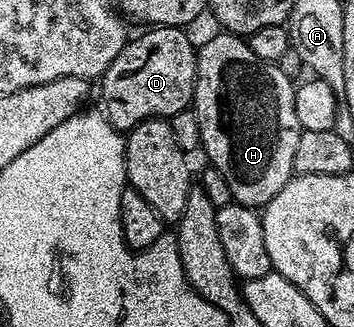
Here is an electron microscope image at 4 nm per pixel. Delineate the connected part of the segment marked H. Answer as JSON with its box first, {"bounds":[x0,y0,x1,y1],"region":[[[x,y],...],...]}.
{"bounds":[193,30,301,210],"region":[[[226,30],[220,31],[218,34],[220,36],[211,36],[203,45],[201,43],[199,44],[195,57],[197,74],[195,75],[193,111],[197,118],[197,126],[201,126],[201,152],[202,155],[207,155],[206,163],[210,167],[221,170],[221,175],[225,177],[225,182],[229,182],[232,201],[237,204],[244,204],[246,208],[259,210],[262,209],[263,205],[268,204],[277,194],[281,194],[281,190],[289,183],[295,172],[295,155],[297,154],[297,142],[299,141],[301,131],[296,111],[294,110],[296,85],[293,83],[292,77],[281,74],[278,64],[270,64],[261,58],[257,58],[257,54],[253,54],[253,50],[249,50],[249,46],[244,37],[236,36]]]}

